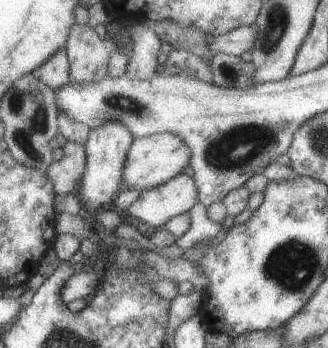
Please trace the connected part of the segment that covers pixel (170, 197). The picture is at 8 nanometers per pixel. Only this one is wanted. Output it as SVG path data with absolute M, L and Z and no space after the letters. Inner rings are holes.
M181 173L163 186L142 192L124 213L146 223L151 231L159 231L173 217L190 212L199 202L200 187L195 176Z

